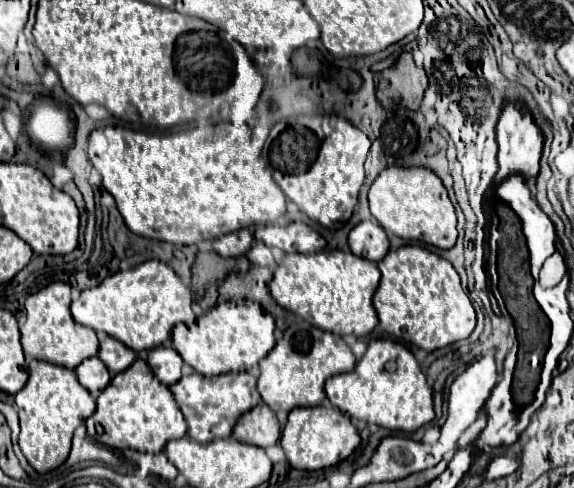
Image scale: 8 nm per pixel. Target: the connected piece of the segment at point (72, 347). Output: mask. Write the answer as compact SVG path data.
M63 282L49 284L47 288L39 290L37 294L31 294L25 300L27 322L21 326L21 346L25 356L29 354L31 358L39 358L39 360L73 370L77 364L97 354L99 344L97 344L95 332L89 330L87 326L77 324L71 318L69 304L71 304L71 292L69 292L69 286Z

